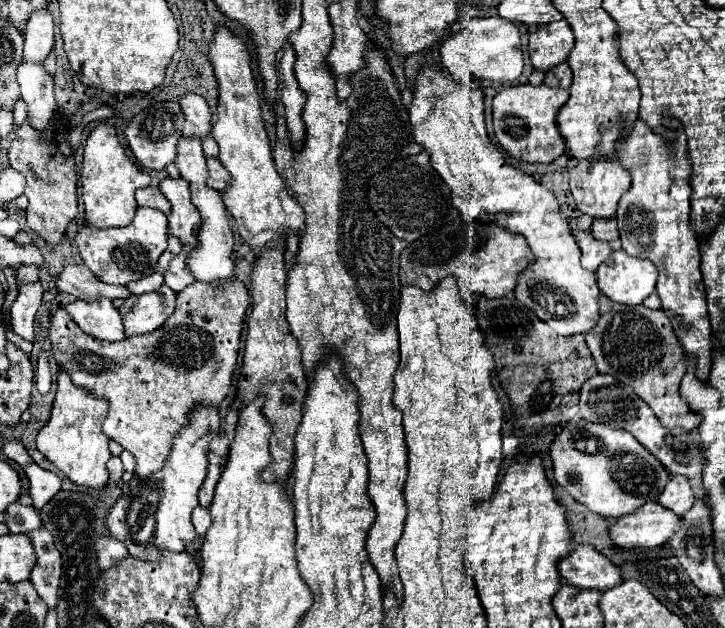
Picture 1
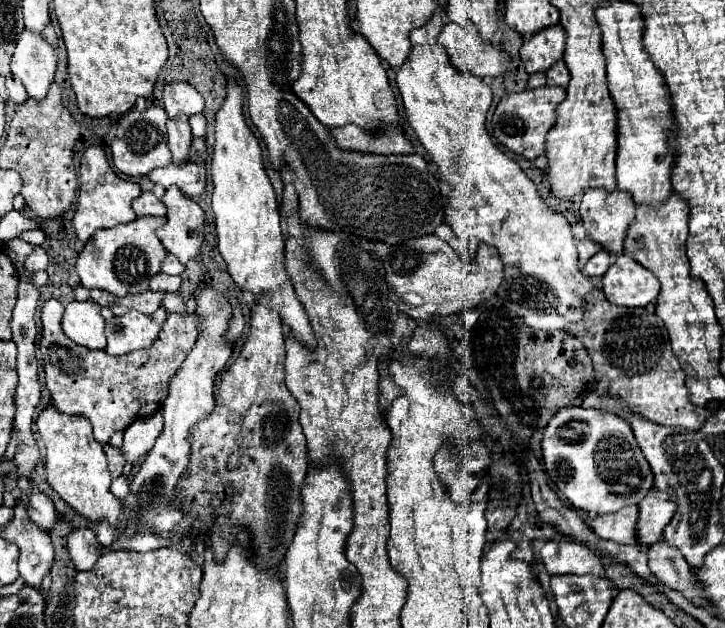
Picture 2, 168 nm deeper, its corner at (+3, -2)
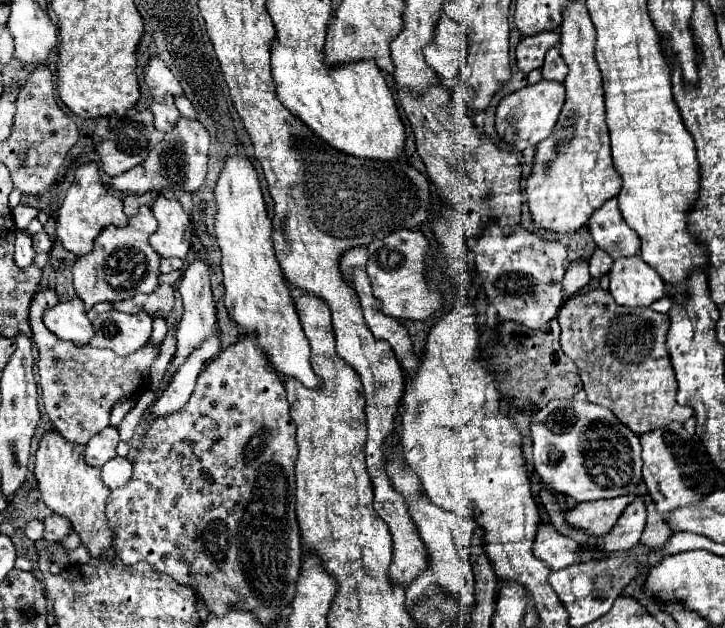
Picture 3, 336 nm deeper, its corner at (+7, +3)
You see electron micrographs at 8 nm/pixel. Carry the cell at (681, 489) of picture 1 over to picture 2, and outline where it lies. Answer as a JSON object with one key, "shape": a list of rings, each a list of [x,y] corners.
{"shape":[[[651,489],[639,503],[639,519],[635,525],[635,537],[639,545],[653,545],[663,537],[663,529],[673,517],[675,503],[663,491]]]}

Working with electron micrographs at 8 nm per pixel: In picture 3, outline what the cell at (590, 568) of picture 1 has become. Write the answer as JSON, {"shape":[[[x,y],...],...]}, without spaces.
{"shape":[[[541,524],[537,528],[533,554],[541,558],[551,570],[559,570],[581,562],[579,544],[563,534],[559,534],[551,524]]]}

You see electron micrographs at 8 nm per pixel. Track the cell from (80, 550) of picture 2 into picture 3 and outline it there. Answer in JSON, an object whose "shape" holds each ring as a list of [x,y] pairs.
{"shape":[[[57,514],[45,518],[45,536],[43,538],[47,542],[59,542],[59,540],[67,538],[71,532],[73,532],[73,528],[69,526],[67,518],[57,516]]]}

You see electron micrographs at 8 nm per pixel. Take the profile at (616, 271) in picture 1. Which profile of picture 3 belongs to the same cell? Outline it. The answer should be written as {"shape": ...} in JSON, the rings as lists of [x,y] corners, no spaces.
{"shape":[[[641,256],[617,258],[609,272],[609,292],[617,304],[649,306],[665,296],[665,282]]]}

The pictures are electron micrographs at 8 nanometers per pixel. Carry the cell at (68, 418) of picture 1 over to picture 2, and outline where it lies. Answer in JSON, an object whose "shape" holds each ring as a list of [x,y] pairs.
{"shape":[[[47,407],[37,417],[37,429],[41,441],[47,447],[45,457],[47,483],[57,491],[57,495],[83,519],[93,523],[107,521],[117,531],[123,531],[125,529],[125,523],[121,521],[123,505],[109,491],[111,475],[105,463],[105,451],[103,445],[93,439],[89,423],[85,423],[85,419],[69,419],[69,415],[57,415],[53,407]]]}

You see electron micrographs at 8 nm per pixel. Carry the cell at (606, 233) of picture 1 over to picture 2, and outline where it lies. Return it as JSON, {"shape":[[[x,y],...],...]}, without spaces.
{"shape":[[[581,239],[577,241],[577,251],[579,251],[579,269],[583,269],[583,265],[587,263],[587,259],[591,259],[601,247],[597,243],[593,243],[591,239]]]}

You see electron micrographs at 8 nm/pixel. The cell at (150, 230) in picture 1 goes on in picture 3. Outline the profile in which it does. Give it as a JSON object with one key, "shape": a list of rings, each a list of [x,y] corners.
{"shape":[[[141,206],[139,214],[129,218],[127,226],[105,226],[95,238],[95,246],[89,254],[79,256],[73,264],[73,286],[85,308],[91,310],[97,302],[113,302],[133,298],[137,292],[153,292],[159,284],[159,260],[161,256],[151,248],[149,236],[157,228],[157,220],[149,206]]]}

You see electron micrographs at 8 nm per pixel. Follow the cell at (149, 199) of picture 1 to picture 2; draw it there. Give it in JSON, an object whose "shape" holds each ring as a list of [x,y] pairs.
{"shape":[[[141,193],[135,201],[133,201],[133,209],[137,213],[137,217],[145,217],[145,215],[165,215],[165,205],[161,203],[159,197],[155,197],[153,193]]]}

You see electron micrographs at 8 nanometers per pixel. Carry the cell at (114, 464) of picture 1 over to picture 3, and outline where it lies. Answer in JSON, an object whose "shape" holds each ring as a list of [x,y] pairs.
{"shape":[[[113,426],[101,430],[95,438],[87,442],[87,450],[85,450],[87,464],[101,468],[105,462],[117,456],[117,444],[119,444],[119,434]]]}

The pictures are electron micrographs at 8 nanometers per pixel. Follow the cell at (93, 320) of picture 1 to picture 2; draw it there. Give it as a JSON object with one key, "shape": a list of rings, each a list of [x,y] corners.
{"shape":[[[73,301],[65,307],[61,327],[63,333],[89,349],[105,349],[105,319],[101,317],[101,305],[93,301]]]}

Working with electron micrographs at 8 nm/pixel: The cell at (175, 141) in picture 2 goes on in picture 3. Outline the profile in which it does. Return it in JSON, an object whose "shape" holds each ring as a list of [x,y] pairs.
{"shape":[[[173,96],[165,98],[163,104],[159,102],[151,102],[149,110],[153,112],[155,116],[155,128],[161,132],[161,134],[167,134],[169,130],[173,130],[173,126],[177,124],[177,118],[179,118],[179,110],[173,102]]]}

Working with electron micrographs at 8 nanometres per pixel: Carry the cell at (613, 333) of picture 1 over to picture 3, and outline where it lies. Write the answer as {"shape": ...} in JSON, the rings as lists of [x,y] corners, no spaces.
{"shape":[[[599,288],[567,298],[567,302],[559,310],[557,320],[561,324],[561,348],[577,364],[589,402],[607,406],[635,434],[667,426],[673,420],[685,422],[693,416],[693,408],[679,406],[675,400],[677,380],[673,374],[669,352],[665,348],[665,334],[669,328],[667,314],[653,312],[651,308],[631,308],[615,304],[613,296],[607,290]]]}

